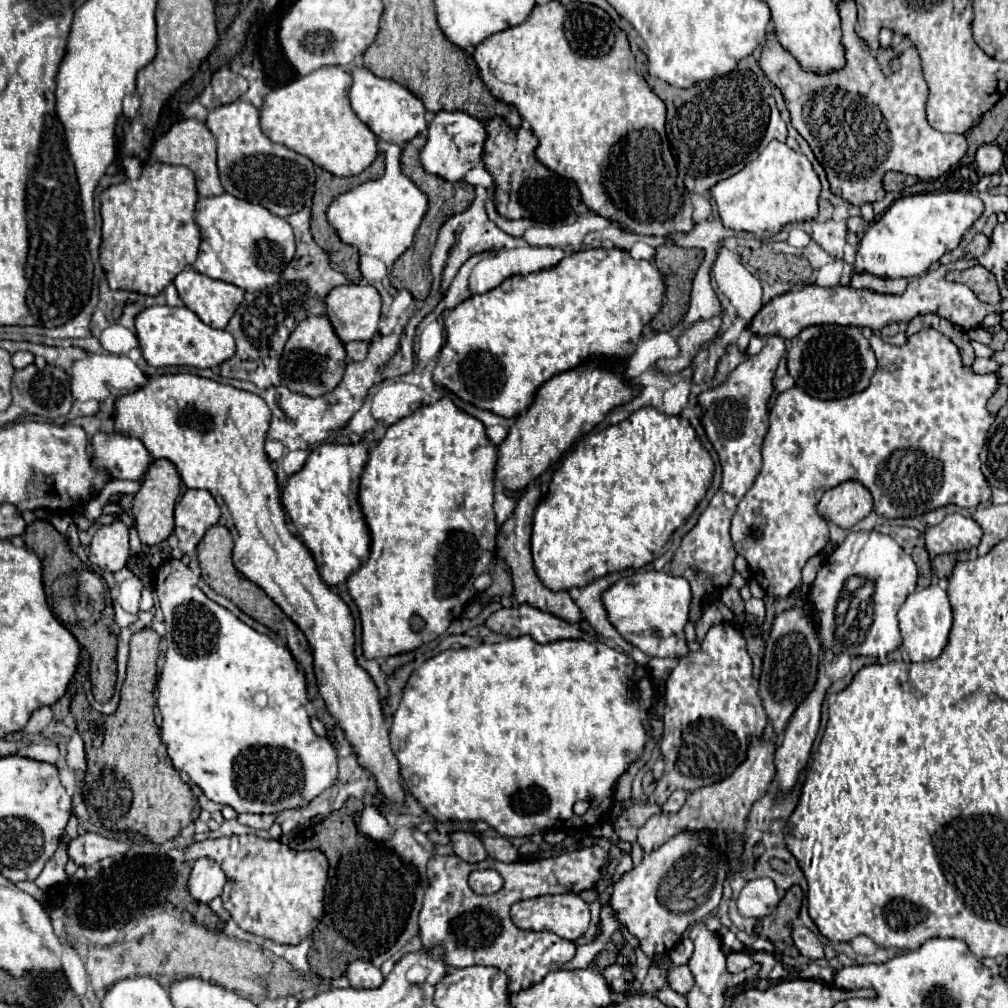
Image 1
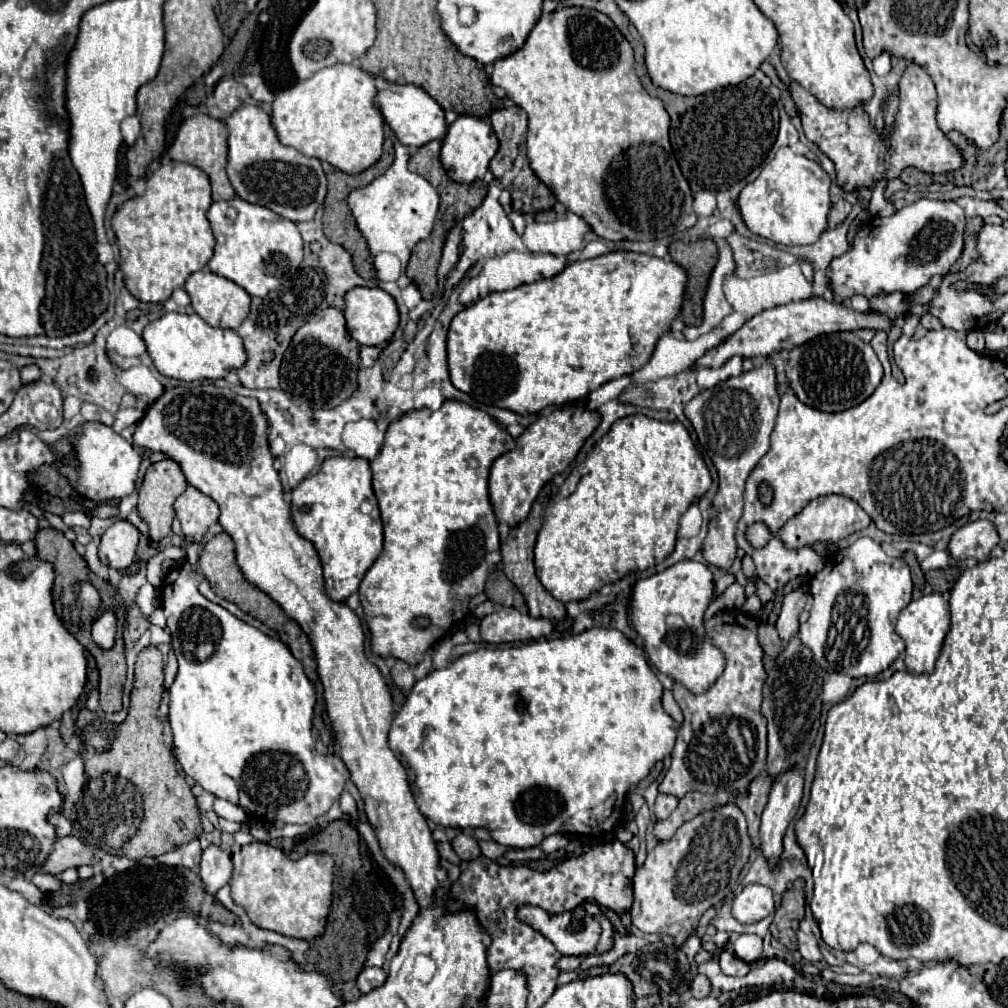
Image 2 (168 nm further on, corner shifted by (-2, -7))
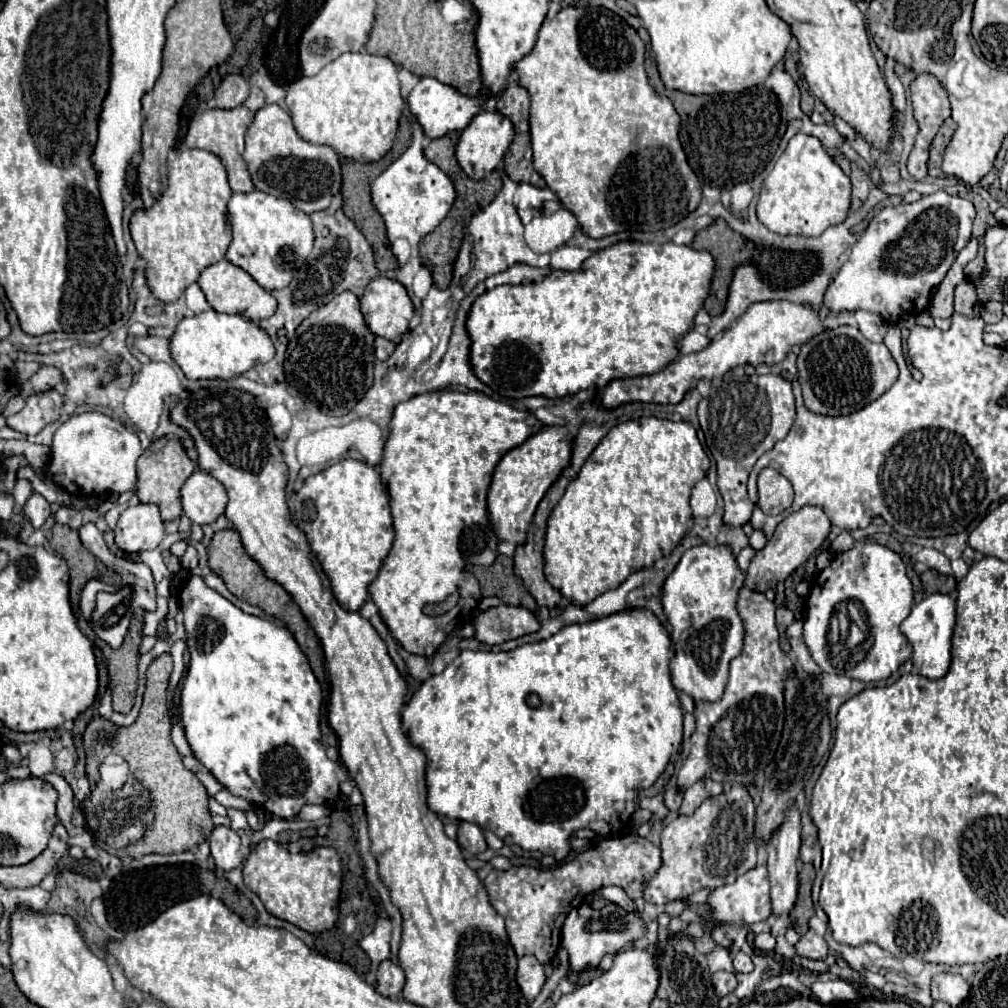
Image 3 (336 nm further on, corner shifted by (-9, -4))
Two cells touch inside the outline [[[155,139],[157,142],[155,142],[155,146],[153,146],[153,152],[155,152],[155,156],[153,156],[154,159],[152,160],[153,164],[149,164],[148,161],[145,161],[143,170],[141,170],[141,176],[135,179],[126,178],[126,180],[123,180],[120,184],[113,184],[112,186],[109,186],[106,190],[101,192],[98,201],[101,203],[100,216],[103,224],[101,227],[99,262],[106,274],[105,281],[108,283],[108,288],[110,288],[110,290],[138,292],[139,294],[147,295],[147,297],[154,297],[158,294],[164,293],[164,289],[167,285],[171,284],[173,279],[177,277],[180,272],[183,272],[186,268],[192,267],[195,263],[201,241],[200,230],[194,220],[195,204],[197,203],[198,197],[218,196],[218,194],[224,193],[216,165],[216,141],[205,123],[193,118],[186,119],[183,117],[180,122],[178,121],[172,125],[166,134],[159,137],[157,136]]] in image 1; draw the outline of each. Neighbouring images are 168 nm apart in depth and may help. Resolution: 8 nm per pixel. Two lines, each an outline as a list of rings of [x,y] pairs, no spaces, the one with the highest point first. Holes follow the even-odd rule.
[[[183,117],[180,122],[172,125],[166,134],[157,136],[155,139],[157,142],[153,146],[154,160],[168,164],[168,166],[189,168],[194,174],[198,197],[218,196],[218,194],[224,193],[216,165],[216,141],[205,123],[193,118],[186,119]]]
[[[152,160],[153,164],[149,164],[145,161],[143,170],[141,170],[141,176],[135,179],[126,178],[120,184],[113,184],[106,190],[101,192],[99,196],[99,203],[101,206],[100,216],[102,220],[101,227],[101,248],[99,248],[99,262],[101,263],[102,269],[106,274],[105,281],[108,283],[110,290],[125,290],[138,292],[139,294],[147,295],[147,297],[154,297],[158,294],[164,293],[164,289],[167,285],[173,282],[173,279],[177,277],[180,272],[186,270],[186,268],[192,267],[195,263],[195,259],[198,256],[200,247],[200,230],[194,220],[195,204],[198,199],[198,192],[195,186],[195,178],[193,172],[189,168],[183,166],[168,166],[168,164],[162,164],[156,160]]]

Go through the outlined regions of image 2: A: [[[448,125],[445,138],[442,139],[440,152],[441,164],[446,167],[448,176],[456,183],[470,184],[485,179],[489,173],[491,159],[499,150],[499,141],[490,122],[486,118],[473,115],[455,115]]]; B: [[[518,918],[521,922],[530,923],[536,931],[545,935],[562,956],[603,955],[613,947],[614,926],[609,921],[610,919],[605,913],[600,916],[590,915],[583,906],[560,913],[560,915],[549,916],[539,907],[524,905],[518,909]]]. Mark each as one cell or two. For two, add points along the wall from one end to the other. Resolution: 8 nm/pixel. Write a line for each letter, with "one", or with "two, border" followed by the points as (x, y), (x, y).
A: one
B: one

